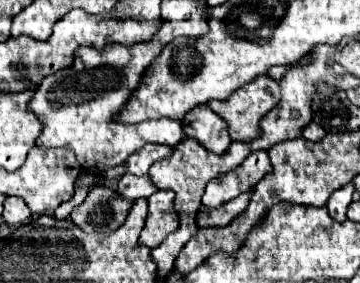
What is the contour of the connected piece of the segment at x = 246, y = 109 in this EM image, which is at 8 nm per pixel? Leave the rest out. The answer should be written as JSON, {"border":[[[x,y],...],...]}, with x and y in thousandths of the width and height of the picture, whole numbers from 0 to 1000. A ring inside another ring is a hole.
{"border":[[[731,269],[697,290],[697,304],[653,318],[631,360],[575,360],[575,375],[631,431],[642,495],[697,502],[697,488],[719,481],[725,417],[764,382],[775,353],[775,297],[758,276]]]}

